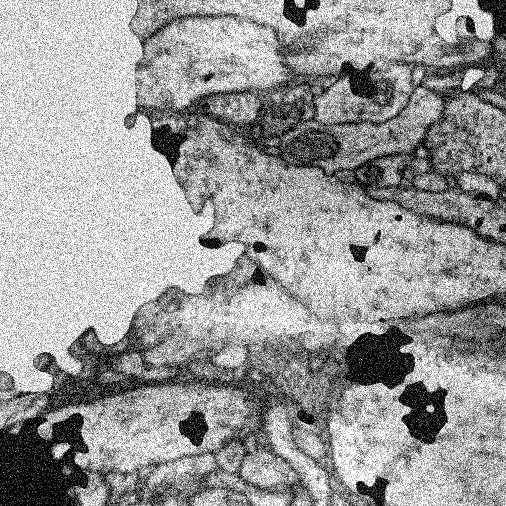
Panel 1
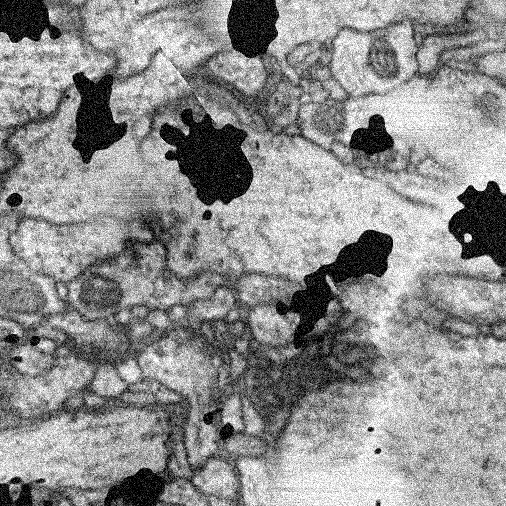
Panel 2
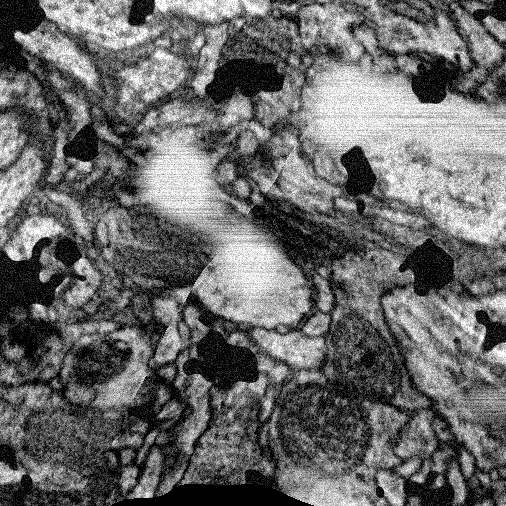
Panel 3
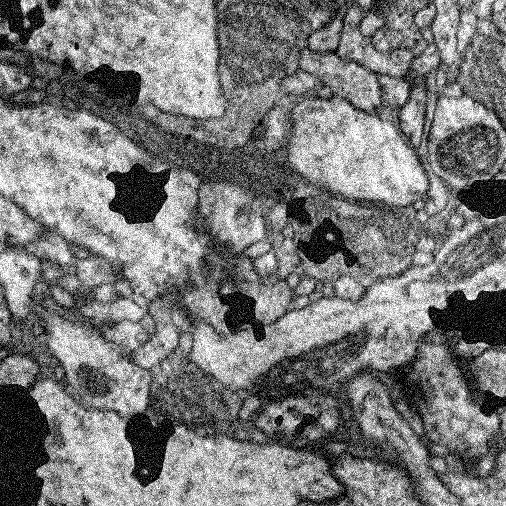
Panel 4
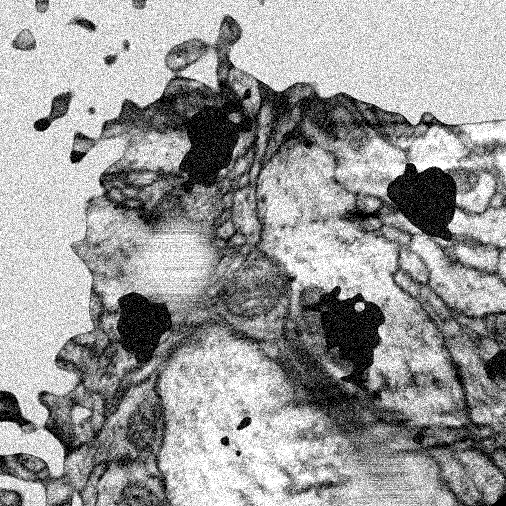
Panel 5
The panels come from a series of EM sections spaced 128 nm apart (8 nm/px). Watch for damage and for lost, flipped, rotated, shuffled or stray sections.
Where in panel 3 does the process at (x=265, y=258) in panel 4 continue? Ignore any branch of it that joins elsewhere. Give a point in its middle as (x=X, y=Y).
(x=242, y=188)

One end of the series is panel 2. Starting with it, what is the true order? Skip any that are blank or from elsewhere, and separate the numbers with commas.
2, 1, 5, 4, 3

